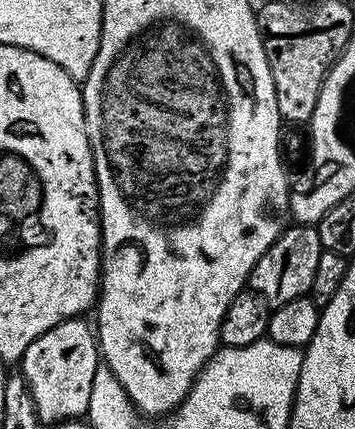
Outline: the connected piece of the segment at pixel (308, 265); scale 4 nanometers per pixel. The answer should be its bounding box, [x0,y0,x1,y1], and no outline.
[248,224,323,309]

